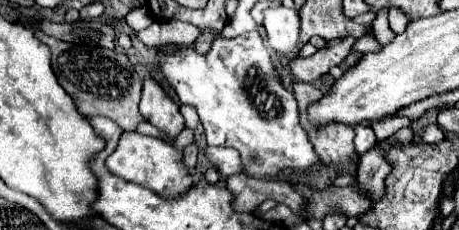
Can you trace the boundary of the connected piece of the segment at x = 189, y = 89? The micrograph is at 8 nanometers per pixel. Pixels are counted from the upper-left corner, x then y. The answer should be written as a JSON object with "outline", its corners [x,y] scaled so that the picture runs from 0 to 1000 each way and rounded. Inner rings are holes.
{"outline":[[[560,135],[521,152],[512,170],[473,161],[460,187],[460,213],[451,230],[434,230],[425,213],[425,187],[416,187],[416,196],[381,196],[381,187],[346,196],[342,230],[338,230],[338,283],[351,300],[364,361],[381,387],[390,439],[425,465],[434,526],[447,561],[451,630],[508,639],[521,657],[534,761],[542,761],[551,778],[586,787],[603,761],[603,743],[612,743],[621,726],[660,743],[673,717],[695,700],[691,665],[678,639],[669,570],[651,535],[643,413],[617,378],[612,335],[590,265],[586,213],[577,204],[577,178]]]}

